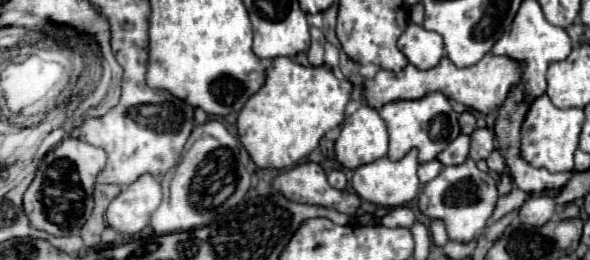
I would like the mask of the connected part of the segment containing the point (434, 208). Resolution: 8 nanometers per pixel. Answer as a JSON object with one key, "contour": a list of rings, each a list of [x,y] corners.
{"contour":[[[467,158],[457,166],[443,166],[437,178],[427,182],[419,194],[419,208],[429,218],[439,218],[447,226],[451,240],[469,242],[483,232],[487,220],[495,208],[499,194],[495,180],[475,166],[475,160]]]}

